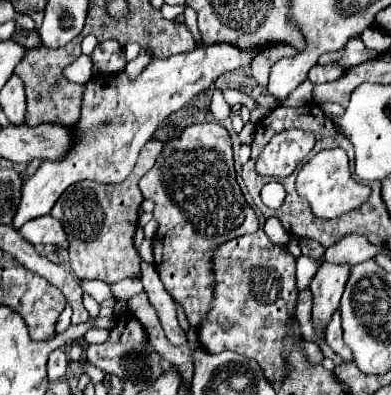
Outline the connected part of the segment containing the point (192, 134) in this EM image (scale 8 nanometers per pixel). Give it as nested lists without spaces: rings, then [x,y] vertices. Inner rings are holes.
[[[203,122],[203,124],[191,124],[189,128],[183,130],[183,134],[179,138],[163,138],[165,140],[165,146],[163,146],[163,152],[161,156],[157,158],[157,166],[153,166],[139,182],[139,188],[143,192],[145,198],[151,198],[155,202],[155,208],[153,208],[153,216],[155,220],[159,222],[159,228],[153,236],[153,256],[155,256],[155,268],[161,276],[161,282],[165,286],[165,290],[185,308],[185,316],[189,320],[191,326],[199,326],[201,324],[201,318],[205,318],[205,314],[209,314],[209,306],[213,302],[213,250],[237,236],[245,236],[245,234],[253,234],[257,232],[259,228],[259,222],[257,222],[257,214],[255,210],[245,202],[243,194],[241,194],[241,188],[237,184],[237,178],[235,178],[235,168],[233,168],[233,150],[231,150],[231,136],[229,132],[221,126],[221,124],[215,124],[215,122]]]

